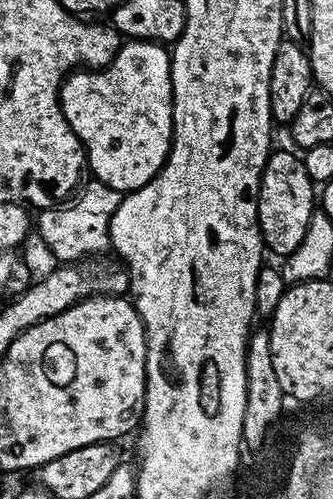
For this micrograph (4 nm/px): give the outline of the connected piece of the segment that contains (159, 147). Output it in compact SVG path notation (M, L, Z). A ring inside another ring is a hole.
M127 40L122 43L117 52L117 56L111 63L102 68L80 68L67 75L62 86L59 87L59 102L63 105L63 115L65 120L77 132L81 140L83 150L87 153L86 165L89 167L96 179L99 179L109 188L117 189L120 192L130 192L139 190L167 163L167 154L171 150L171 54L166 45L158 42L141 42L138 40Z

